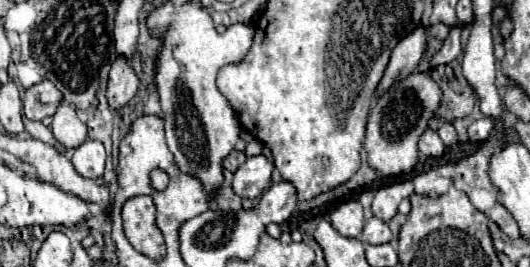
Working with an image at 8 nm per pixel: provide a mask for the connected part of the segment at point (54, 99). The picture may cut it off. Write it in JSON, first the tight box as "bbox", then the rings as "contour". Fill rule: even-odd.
{"bbox":[24,80,62,120],"contour":[[[42,80],[26,90],[24,114],[30,120],[44,120],[46,116],[54,116],[60,102],[62,102],[62,92],[50,80]]]}

